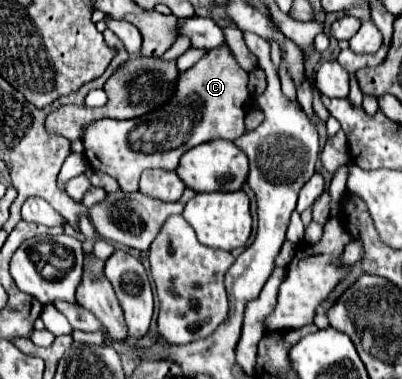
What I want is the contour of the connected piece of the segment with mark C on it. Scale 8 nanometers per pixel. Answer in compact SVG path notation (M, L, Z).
M224 43L208 49L196 65L178 75L170 101L160 109L136 119L100 119L90 123L82 135L84 155L92 169L114 177L122 191L138 191L140 173L144 169L174 171L180 157L192 147L210 139L234 141L244 135L248 101L248 73L238 65L232 49Z

